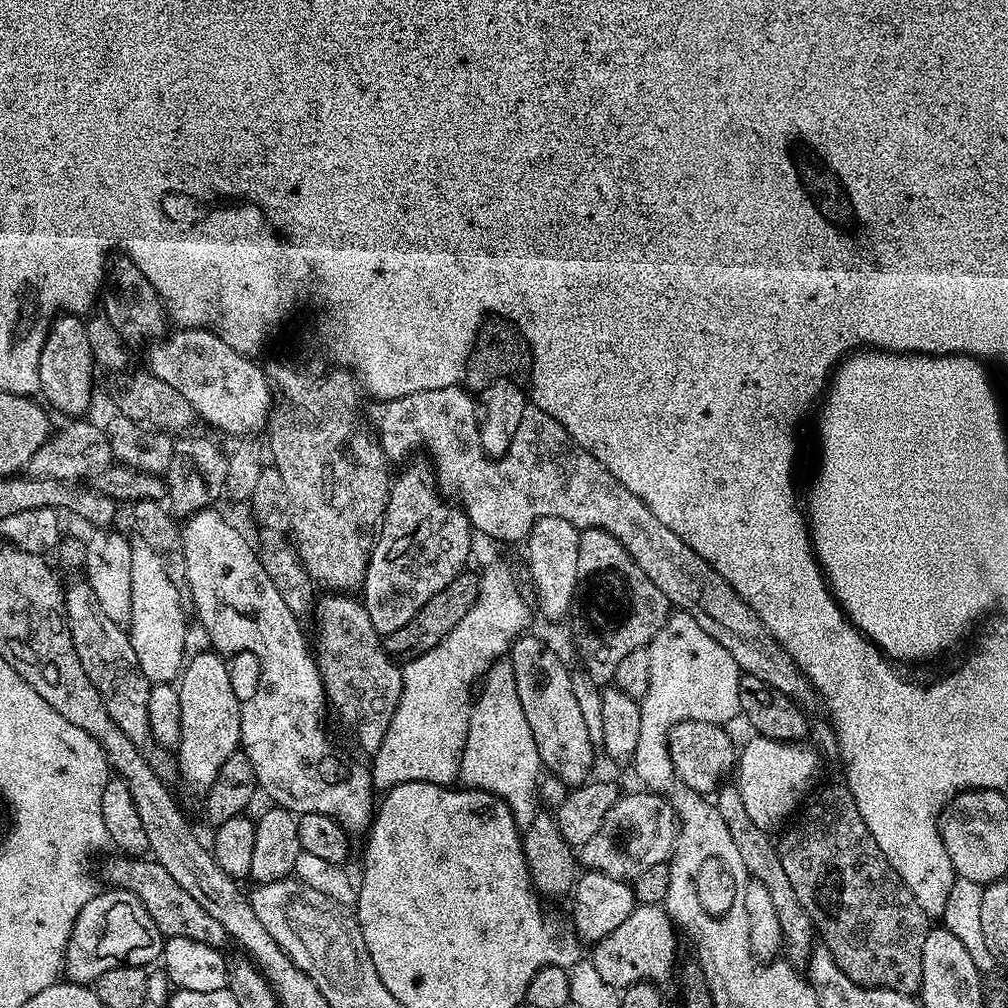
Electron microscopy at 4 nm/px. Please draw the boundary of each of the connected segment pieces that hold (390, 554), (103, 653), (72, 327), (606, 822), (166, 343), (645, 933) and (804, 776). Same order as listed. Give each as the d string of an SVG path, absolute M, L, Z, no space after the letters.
M431 467L408 468L392 481L388 495L388 505L384 511L384 523L372 545L372 556L368 560L368 570L362 585L362 603L374 622L374 630L381 637L389 636L394 630L406 626L438 590L446 590L454 578L465 571L468 555L472 552L474 529L463 508L449 502L438 491L436 478Z
M84 578L65 587L64 612L68 615L74 650L78 650L78 662L82 662L82 670L86 670L87 677L100 692L109 716L143 750L154 772L165 783L173 783L172 780L179 777L177 757L153 741L149 726L149 690L152 683L142 674L142 666L138 666L138 654L134 654L125 625L115 620L111 611L104 607L99 591Z
M61 314L55 317L52 325L48 327L48 338L42 348L38 368L43 399L53 409L56 407L58 411L65 412L68 418L83 417L84 411L92 404L92 368L94 369L94 361L90 338L86 338L85 321L76 314Z
M639 790L621 795L610 806L610 814L602 818L602 826L578 852L578 860L585 869L610 874L619 880L635 881L642 870L665 863L676 844L678 821L667 795L651 790Z
M207 328L175 329L164 340L151 346L147 367L153 376L167 382L194 406L197 417L218 426L234 438L252 434L267 427L274 403L271 379L247 357L228 346Z
M641 904L632 911L630 918L626 918L626 922L622 922L622 926L618 926L618 930L595 941L593 948L596 949L590 953L592 965L606 982L610 982L610 986L618 990L629 988L640 980L668 980L676 968L675 931L672 917L661 905Z
M753 735L751 739L752 741L745 748L743 745L738 752L738 787L742 802L746 805L746 814L750 814L754 826L765 830L776 827L779 829L813 791L822 756L815 747L807 748L809 745L804 742L775 740L758 735Z

